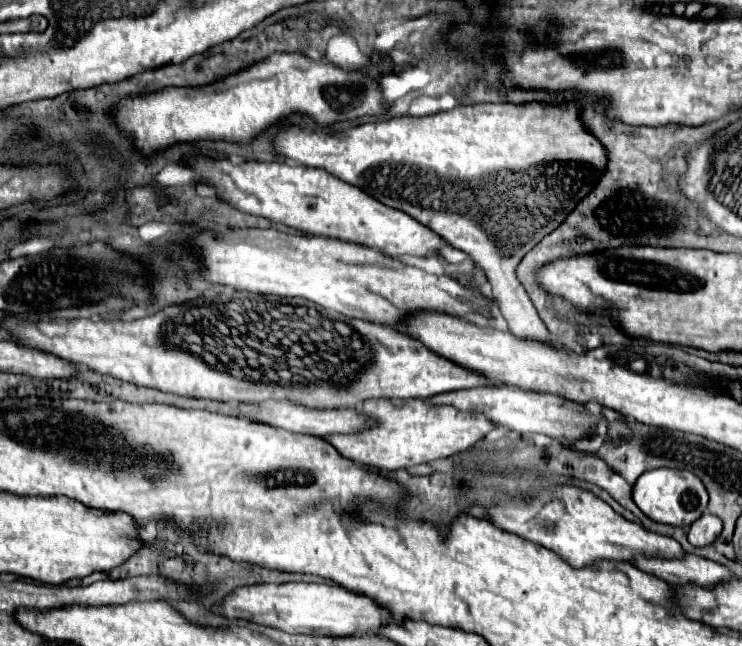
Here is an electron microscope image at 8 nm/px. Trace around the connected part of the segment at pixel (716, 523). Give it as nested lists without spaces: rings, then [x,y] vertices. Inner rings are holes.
[[[709,512],[695,520],[689,530],[689,542],[693,546],[709,546],[715,542],[715,538],[721,534],[721,520]]]

